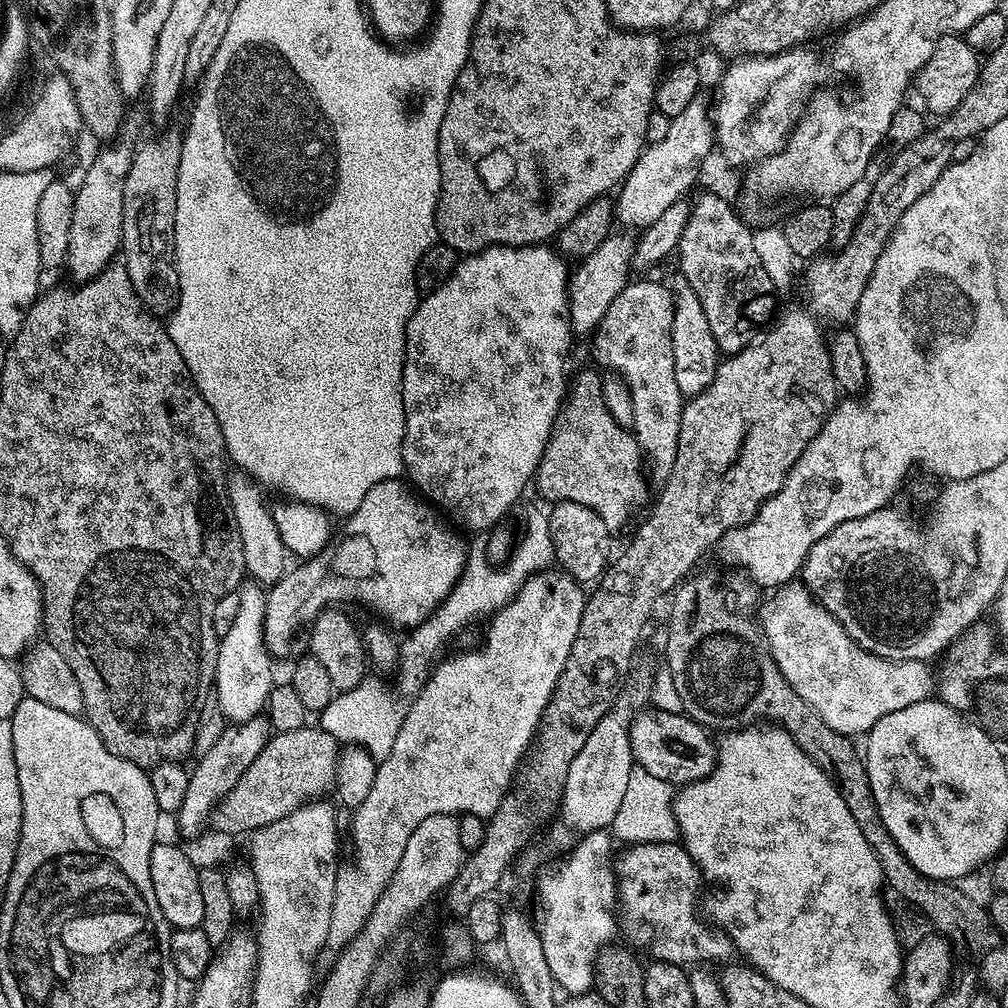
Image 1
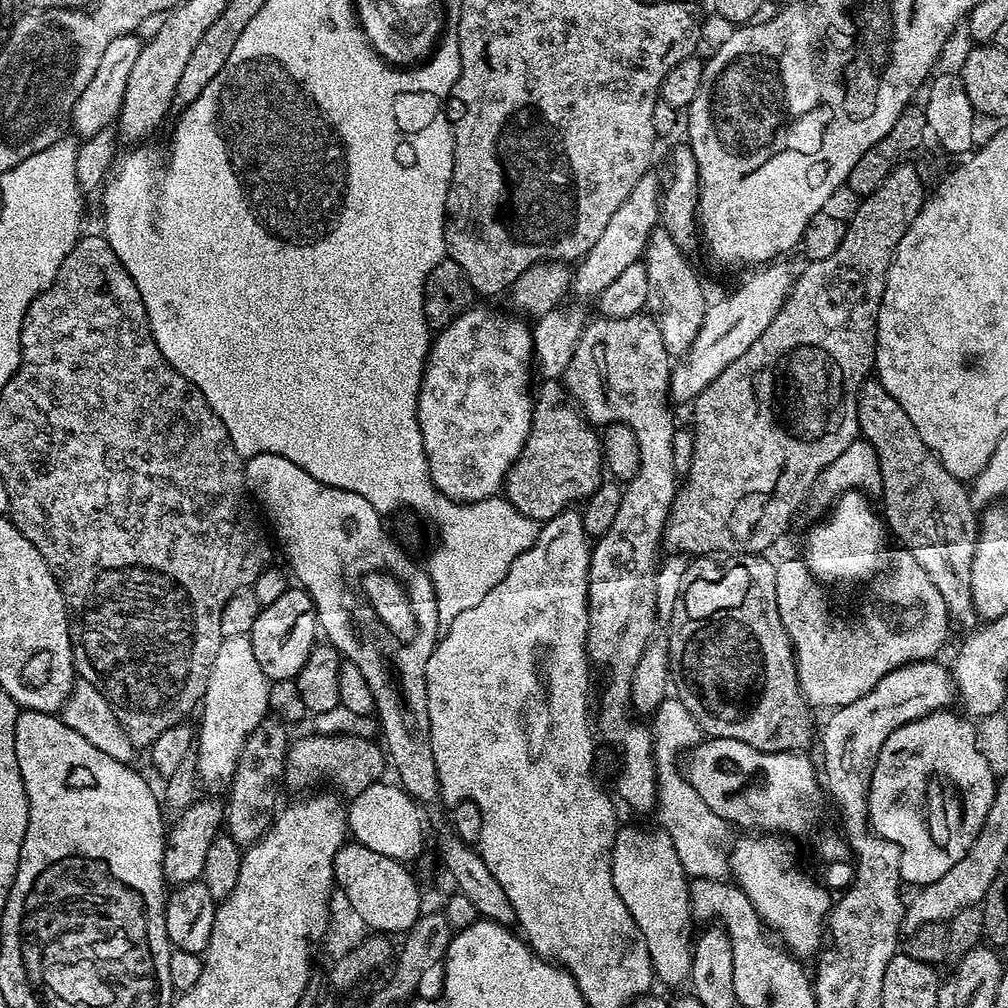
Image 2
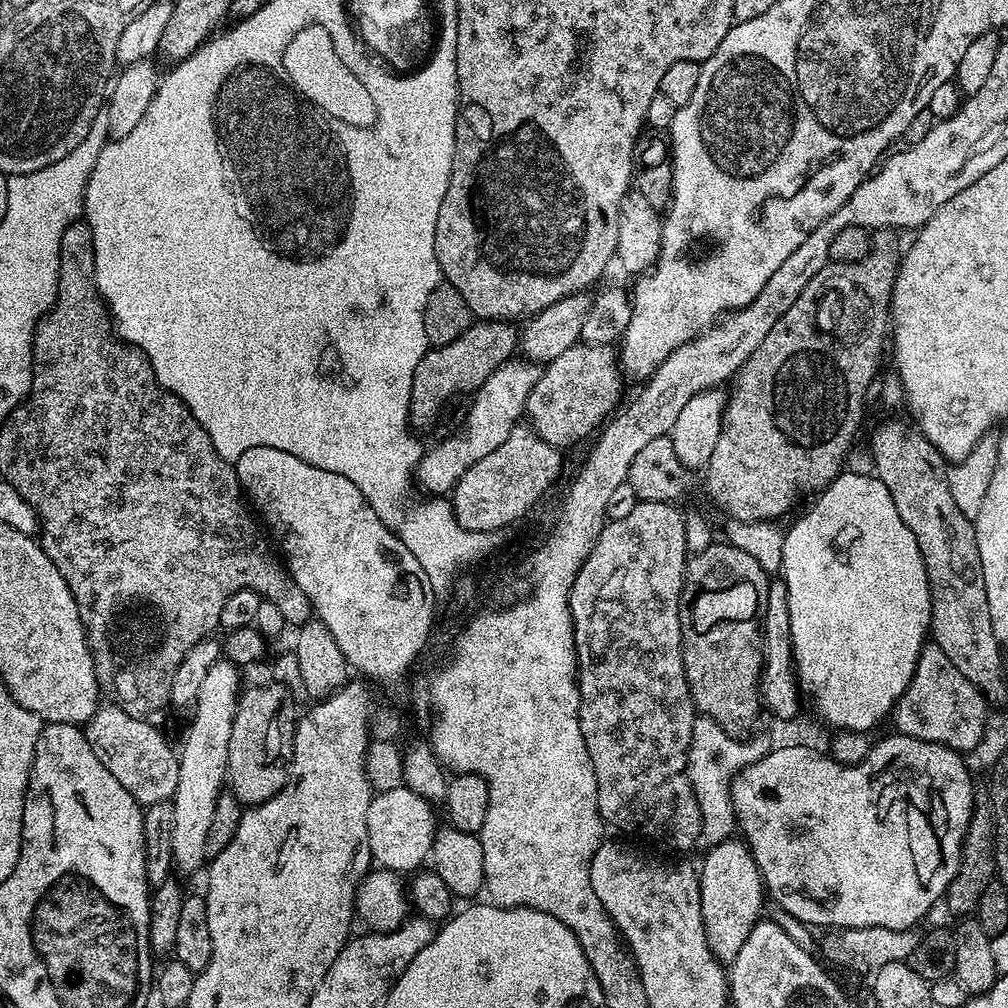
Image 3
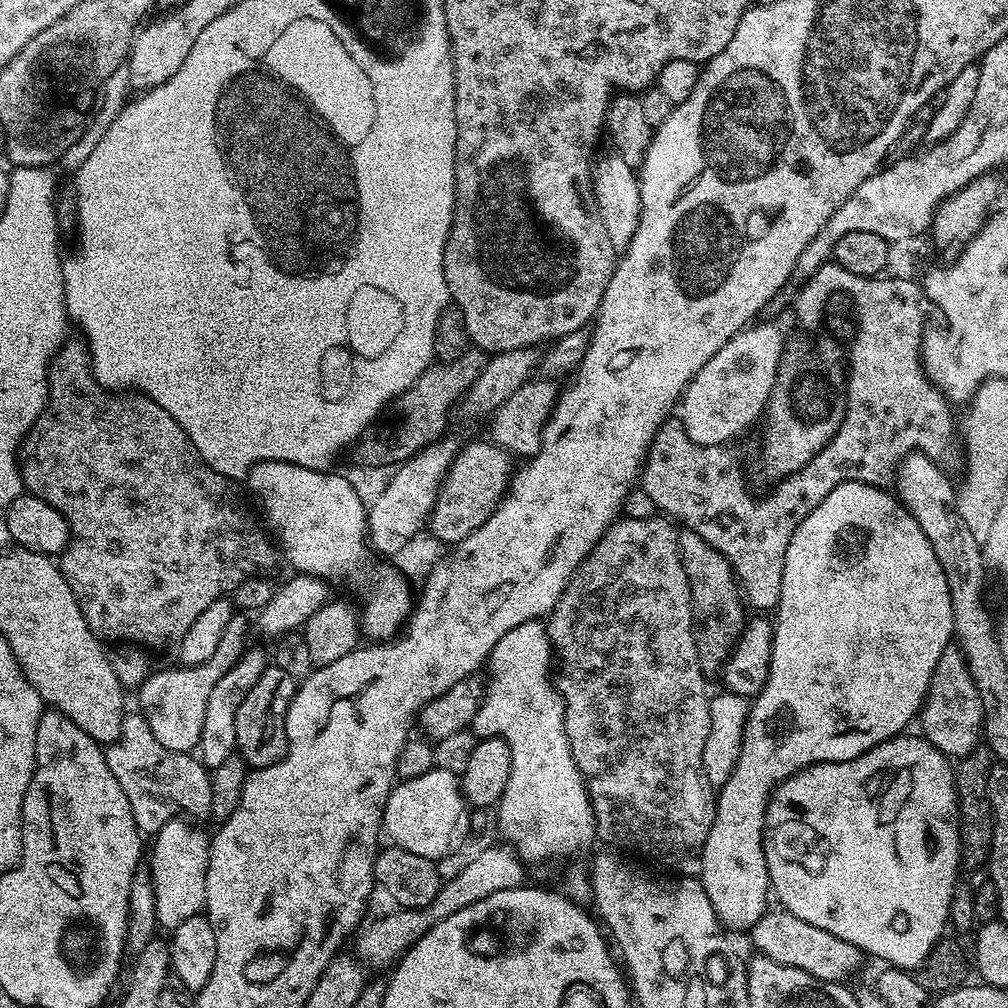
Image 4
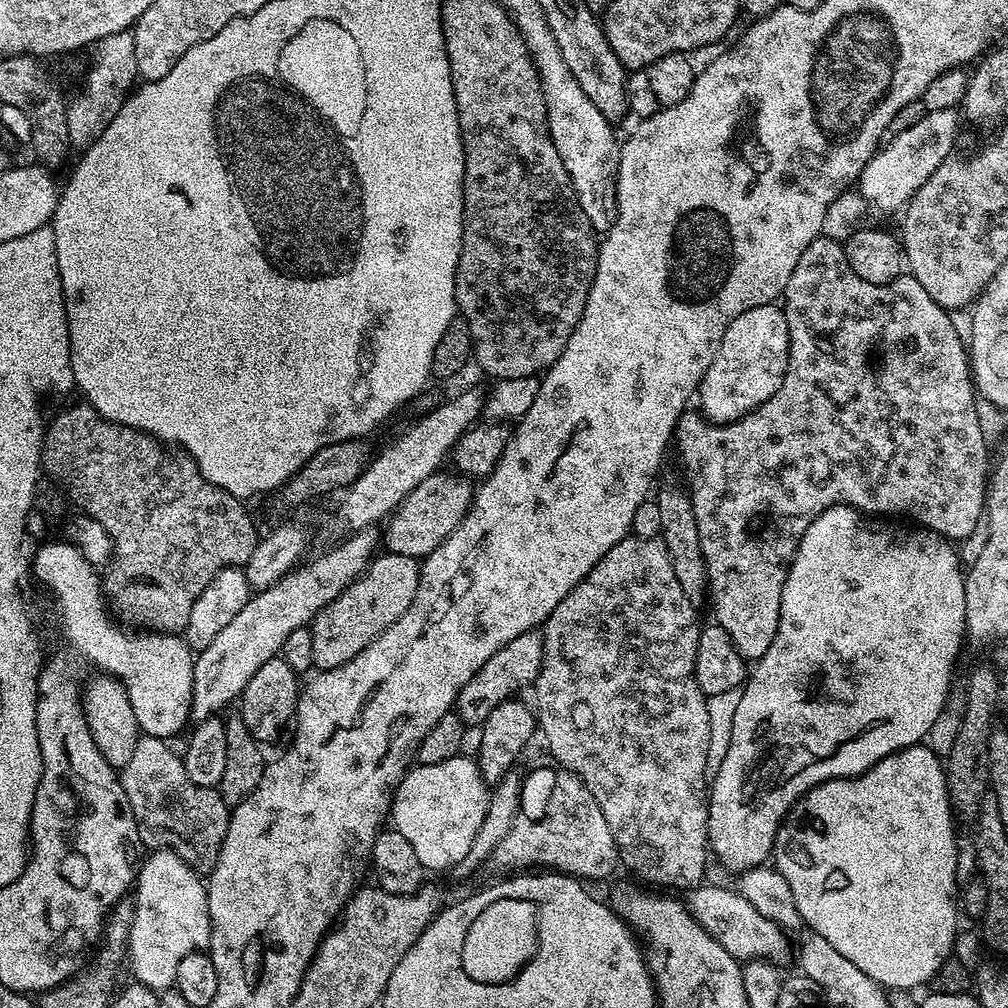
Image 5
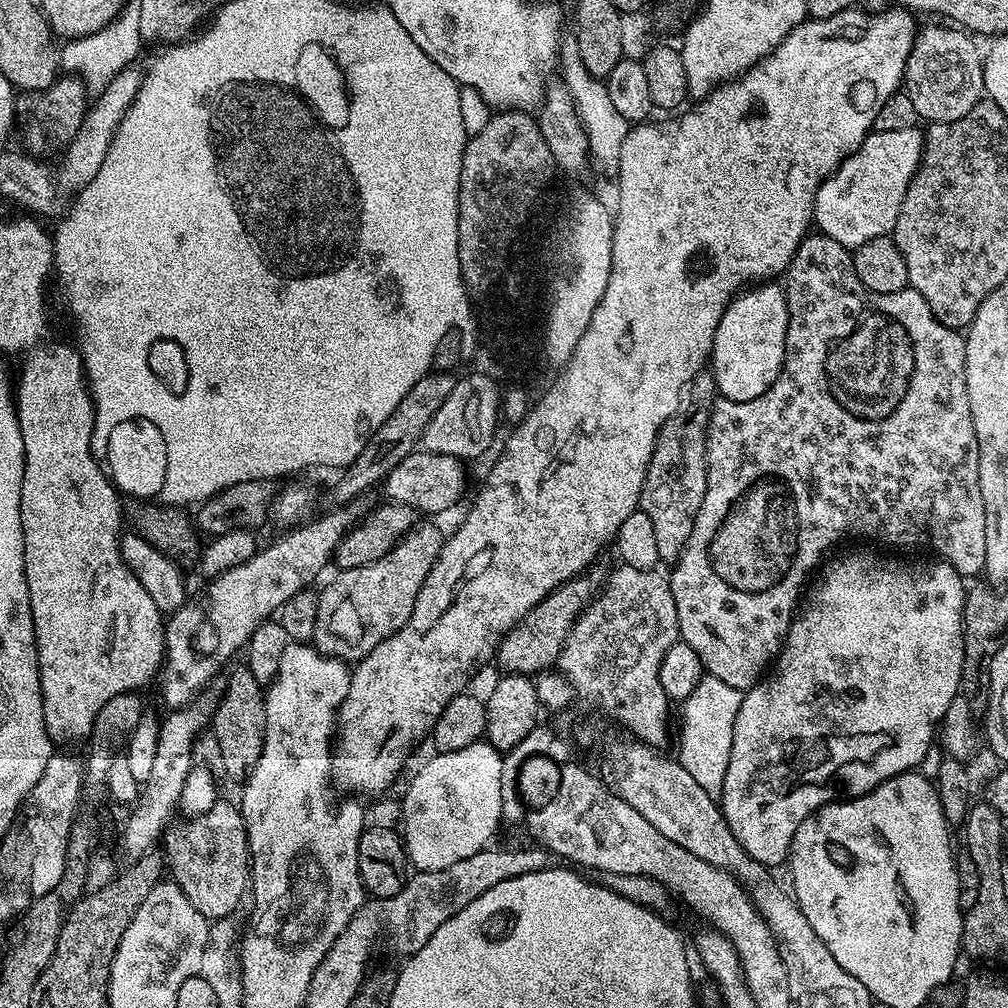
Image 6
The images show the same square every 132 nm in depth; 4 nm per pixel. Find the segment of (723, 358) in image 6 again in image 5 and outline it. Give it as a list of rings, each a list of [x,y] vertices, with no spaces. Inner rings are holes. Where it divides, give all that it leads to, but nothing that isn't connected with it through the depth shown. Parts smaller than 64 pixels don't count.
[[[776,304],[754,306],[754,310],[746,310],[746,314],[738,314],[734,322],[722,334],[722,342],[718,346],[718,354],[714,354],[714,362],[710,370],[706,370],[704,380],[698,389],[699,411],[714,424],[728,424],[732,420],[740,420],[748,412],[762,406],[780,387],[782,378],[788,369],[788,327],[783,307]]]

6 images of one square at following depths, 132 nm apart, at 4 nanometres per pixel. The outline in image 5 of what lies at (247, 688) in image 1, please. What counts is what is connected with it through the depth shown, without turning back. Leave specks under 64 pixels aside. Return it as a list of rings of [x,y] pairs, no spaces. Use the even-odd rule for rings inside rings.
[[[156,850],[148,861],[139,865],[134,881],[134,922],[130,926],[126,947],[126,964],[132,967],[135,983],[144,984],[153,990],[171,989],[176,983],[178,962],[186,954],[198,952],[208,947],[212,933],[210,910],[208,909],[208,890],[201,873],[190,867],[176,852]]]

